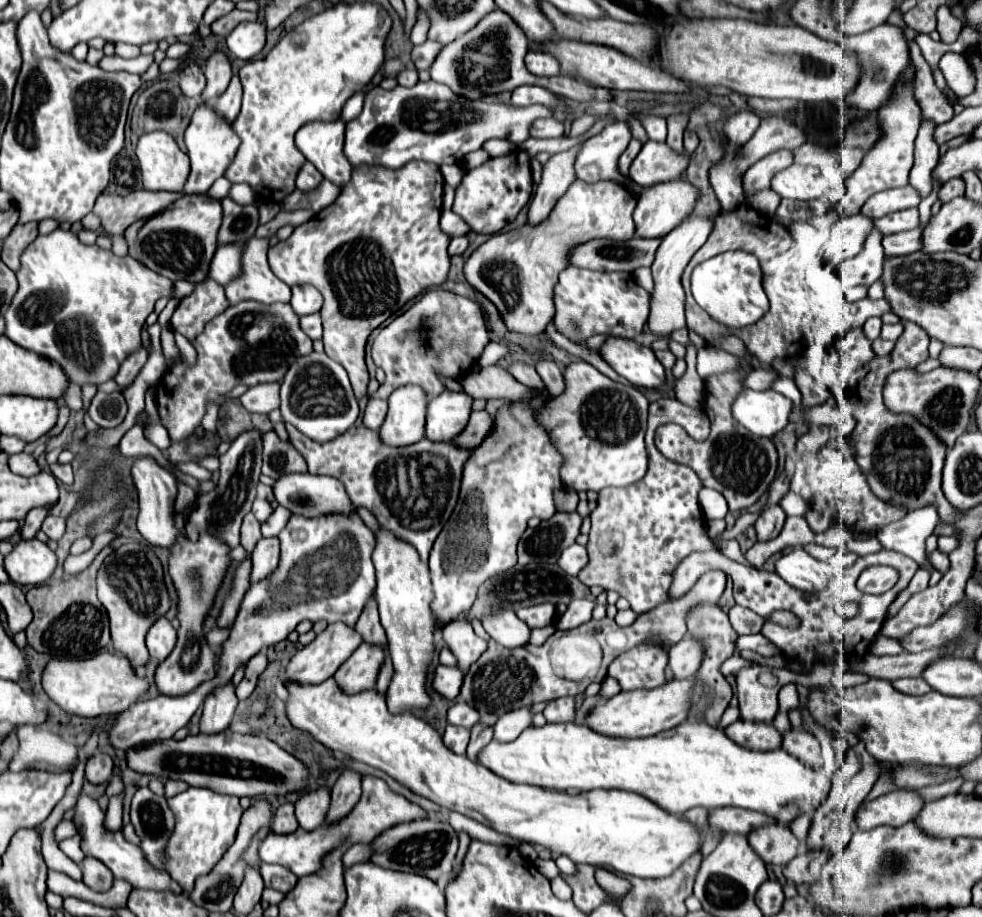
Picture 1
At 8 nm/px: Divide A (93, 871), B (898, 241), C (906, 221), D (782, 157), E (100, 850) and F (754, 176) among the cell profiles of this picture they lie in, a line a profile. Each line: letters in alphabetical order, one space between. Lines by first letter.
A
B
C
D F
E

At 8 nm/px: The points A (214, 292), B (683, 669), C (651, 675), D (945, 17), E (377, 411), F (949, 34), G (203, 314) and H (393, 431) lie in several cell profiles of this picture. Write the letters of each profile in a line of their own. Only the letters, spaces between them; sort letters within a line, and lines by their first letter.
A G
B
C
D F
E
H

